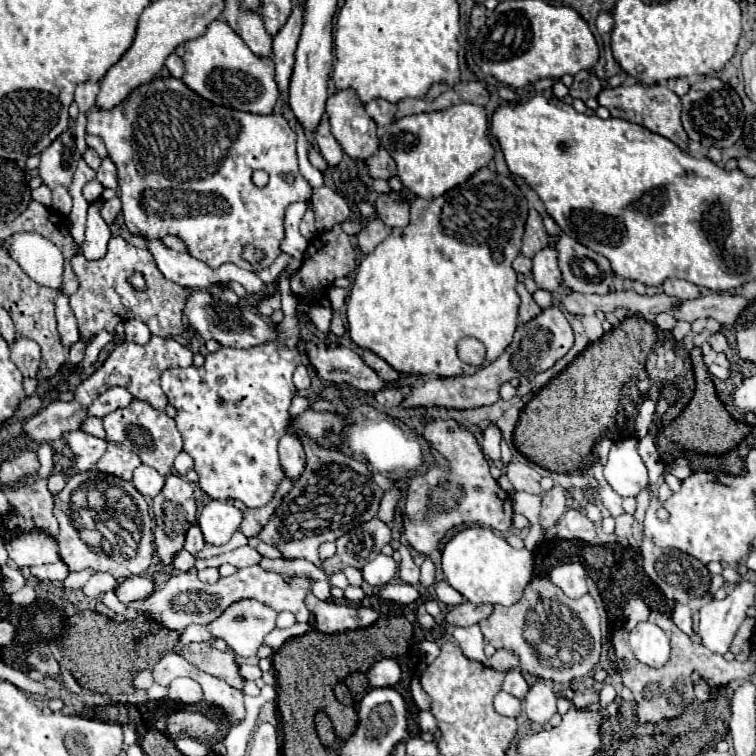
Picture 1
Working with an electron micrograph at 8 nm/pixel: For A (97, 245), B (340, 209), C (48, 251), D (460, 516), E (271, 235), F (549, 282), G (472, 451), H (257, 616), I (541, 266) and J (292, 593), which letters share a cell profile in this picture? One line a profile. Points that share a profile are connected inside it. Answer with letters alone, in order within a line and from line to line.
A
B
C
D G
E
F I
H
J

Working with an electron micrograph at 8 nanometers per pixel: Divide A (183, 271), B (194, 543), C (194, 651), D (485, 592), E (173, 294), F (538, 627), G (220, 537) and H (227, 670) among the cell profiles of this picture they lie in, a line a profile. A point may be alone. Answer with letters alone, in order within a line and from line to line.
A
B
C H
D
E
F
G

